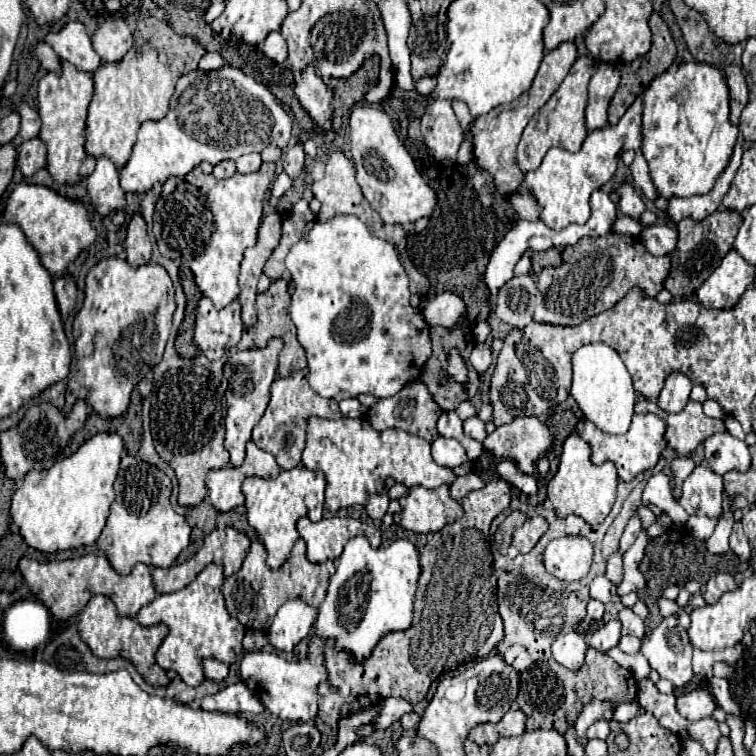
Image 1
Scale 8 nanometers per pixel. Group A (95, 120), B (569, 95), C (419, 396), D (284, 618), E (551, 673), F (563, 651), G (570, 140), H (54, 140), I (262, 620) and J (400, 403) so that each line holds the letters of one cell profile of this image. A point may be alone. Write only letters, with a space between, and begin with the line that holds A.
A
B G
C J
D
E
F
H
I

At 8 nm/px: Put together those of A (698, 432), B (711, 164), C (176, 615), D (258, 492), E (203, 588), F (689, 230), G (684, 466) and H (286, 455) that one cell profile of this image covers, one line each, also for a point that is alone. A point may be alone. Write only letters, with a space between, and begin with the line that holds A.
A
B
C E
D
F
G
H

